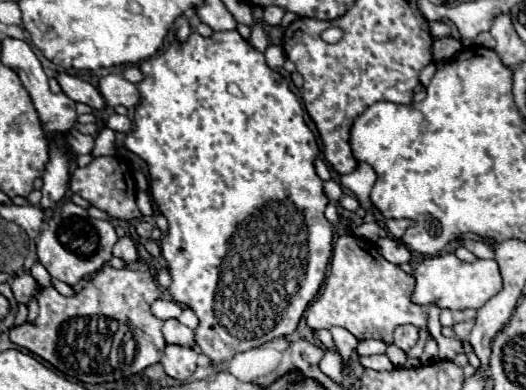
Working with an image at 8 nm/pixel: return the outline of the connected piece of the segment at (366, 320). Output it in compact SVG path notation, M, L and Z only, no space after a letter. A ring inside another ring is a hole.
M343 234L335 242L333 258L331 258L331 272L325 280L325 286L323 286L321 294L309 306L307 324L313 330L321 330L321 328L329 330L331 326L343 326L359 340L375 338L375 340L383 340L385 344L391 344L393 342L393 330L397 326L401 326L401 324L413 324L419 328L427 326L429 316L427 316L425 308L411 302L413 288L415 288L415 278L411 274L405 274L399 266L387 262L381 256L381 252L377 252L377 244L373 244L365 238L357 238L353 234Z

